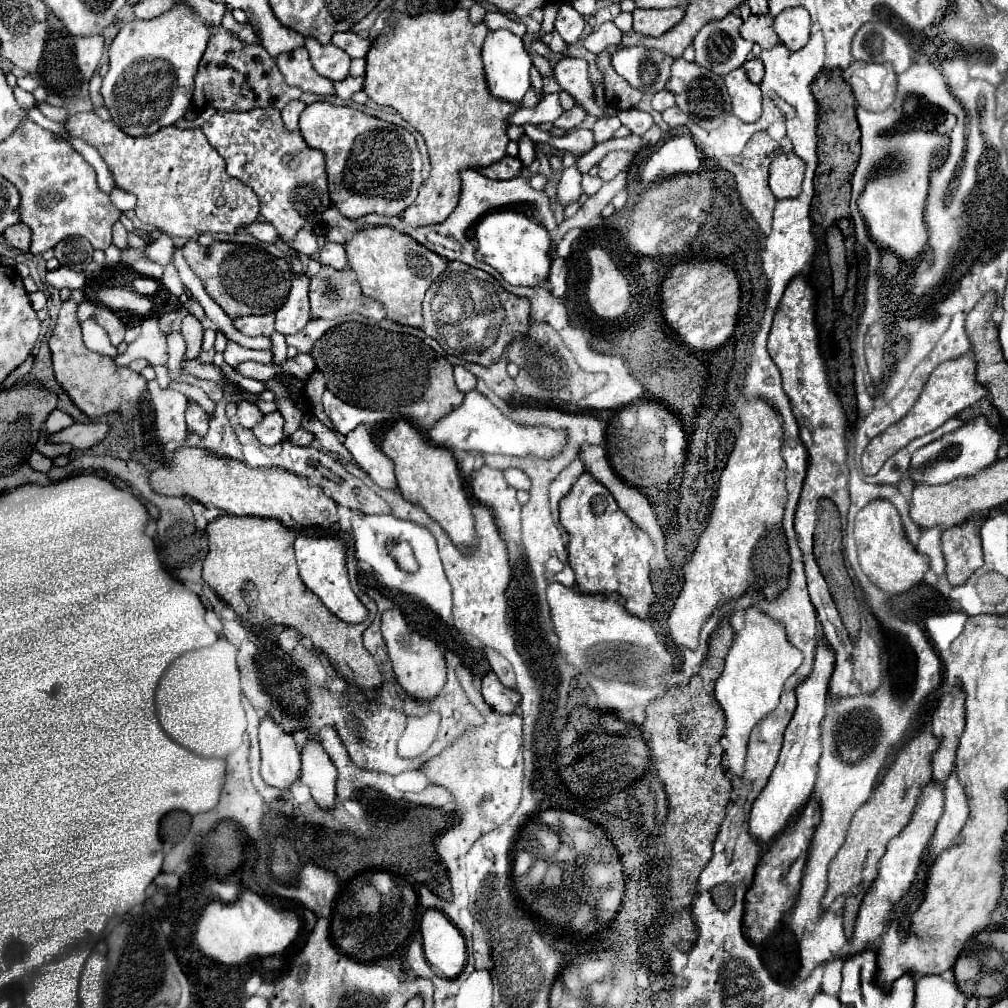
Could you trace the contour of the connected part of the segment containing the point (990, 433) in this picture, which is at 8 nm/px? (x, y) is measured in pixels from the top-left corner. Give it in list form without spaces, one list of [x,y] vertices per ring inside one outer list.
[[[984,415],[976,417],[968,423],[964,423],[960,429],[946,433],[938,441],[928,443],[926,447],[918,449],[912,457],[912,463],[910,463],[910,479],[914,479],[914,483],[918,483],[918,485],[922,485],[922,483],[940,485],[940,483],[954,481],[958,477],[974,475],[980,469],[984,469],[996,461],[1000,441],[1002,441],[1002,435],[988,421],[988,417],[984,417]]]

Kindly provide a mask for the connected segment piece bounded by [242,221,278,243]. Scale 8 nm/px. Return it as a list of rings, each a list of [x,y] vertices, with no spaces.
[[[250,223],[246,227],[242,227],[242,231],[248,231],[250,235],[254,235],[256,239],[260,241],[268,241],[268,243],[274,243],[274,239],[278,239],[278,233],[274,227],[270,227],[270,223]]]

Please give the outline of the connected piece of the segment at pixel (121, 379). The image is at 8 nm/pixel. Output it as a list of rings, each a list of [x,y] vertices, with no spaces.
[[[76,301],[62,303],[56,327],[48,341],[52,351],[52,361],[54,361],[54,375],[58,383],[72,397],[78,409],[84,411],[88,417],[98,417],[110,411],[120,411],[124,421],[138,417],[138,411],[132,407],[138,403],[140,397],[146,395],[146,379],[128,367],[118,367],[112,357],[90,351],[82,341],[76,311],[78,311]]]

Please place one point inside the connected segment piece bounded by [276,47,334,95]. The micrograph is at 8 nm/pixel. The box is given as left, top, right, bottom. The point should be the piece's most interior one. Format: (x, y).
(297, 70)

